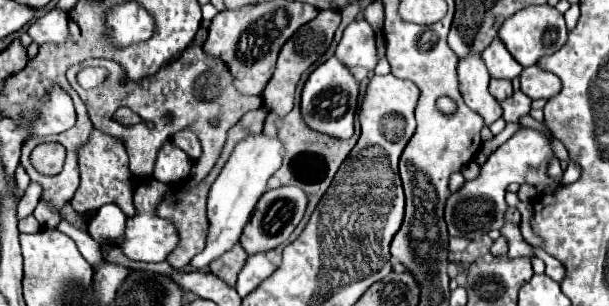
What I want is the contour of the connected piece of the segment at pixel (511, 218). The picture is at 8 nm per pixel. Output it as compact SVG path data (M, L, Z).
M509 207L507 225L501 229L501 233L507 235L507 239L509 239L509 257L533 257L533 251L525 243L517 223L519 223L519 211L515 207Z

